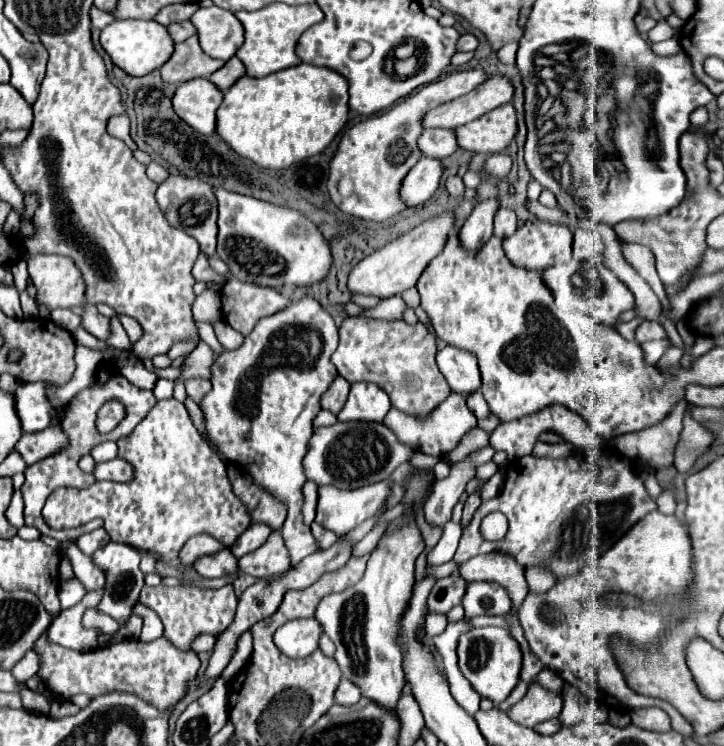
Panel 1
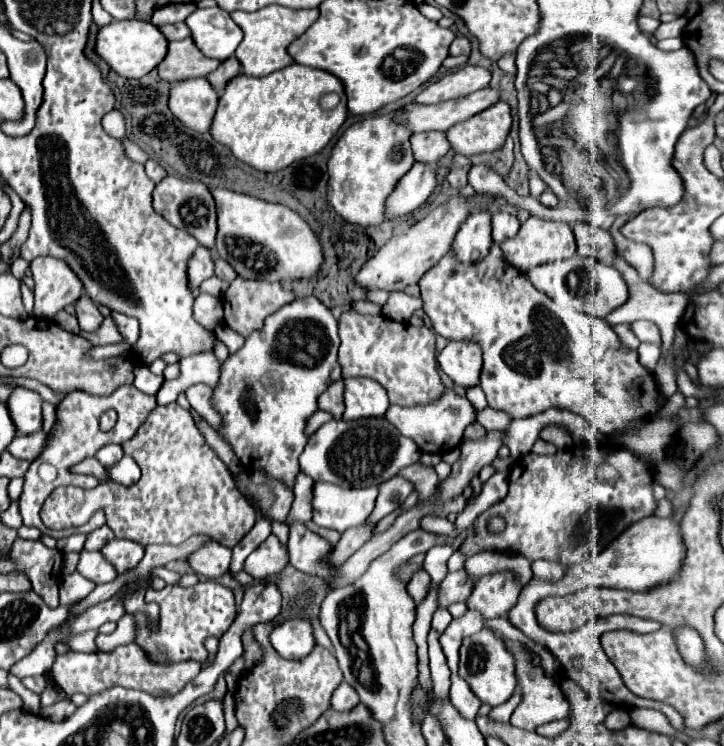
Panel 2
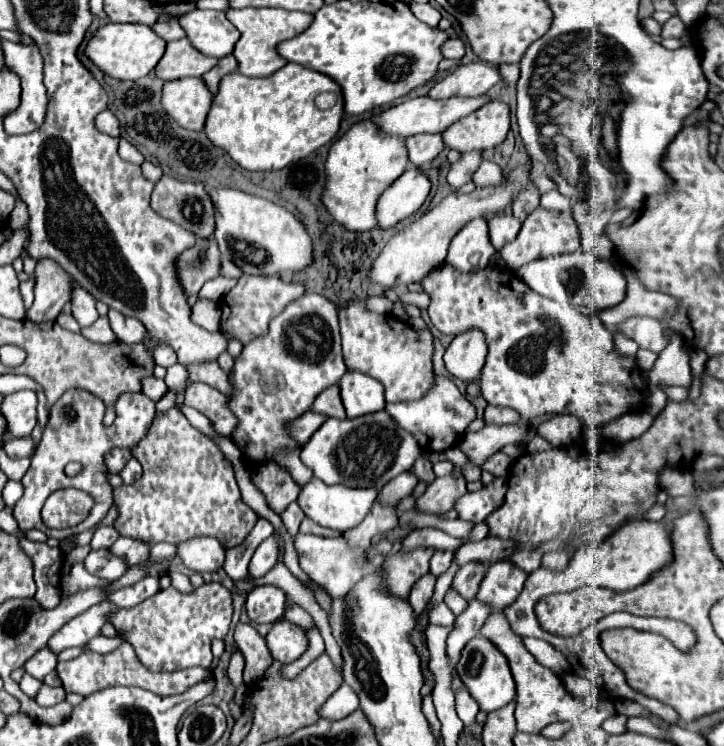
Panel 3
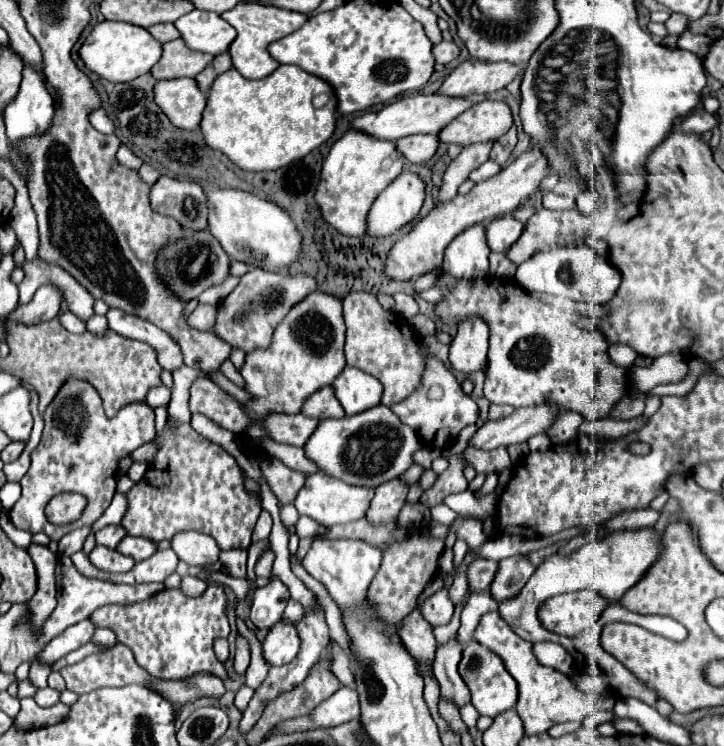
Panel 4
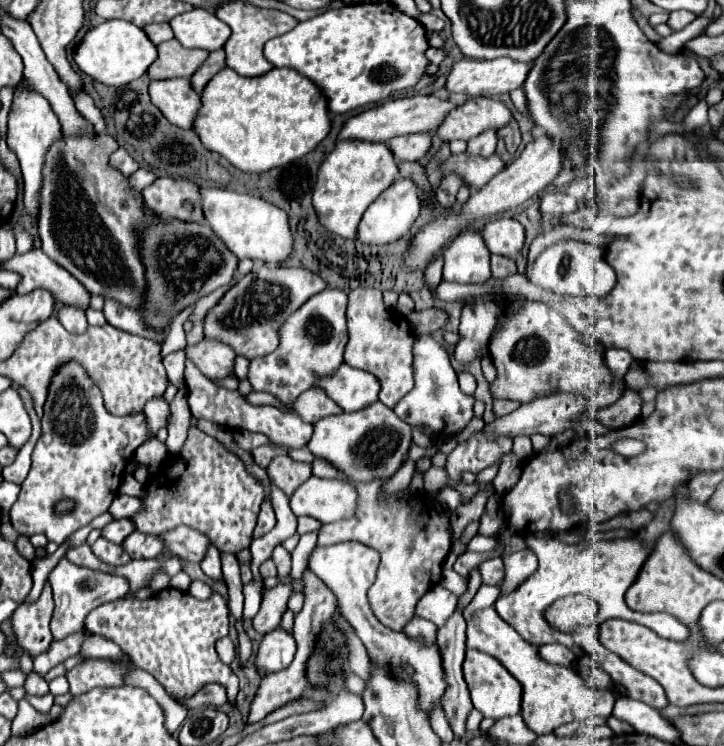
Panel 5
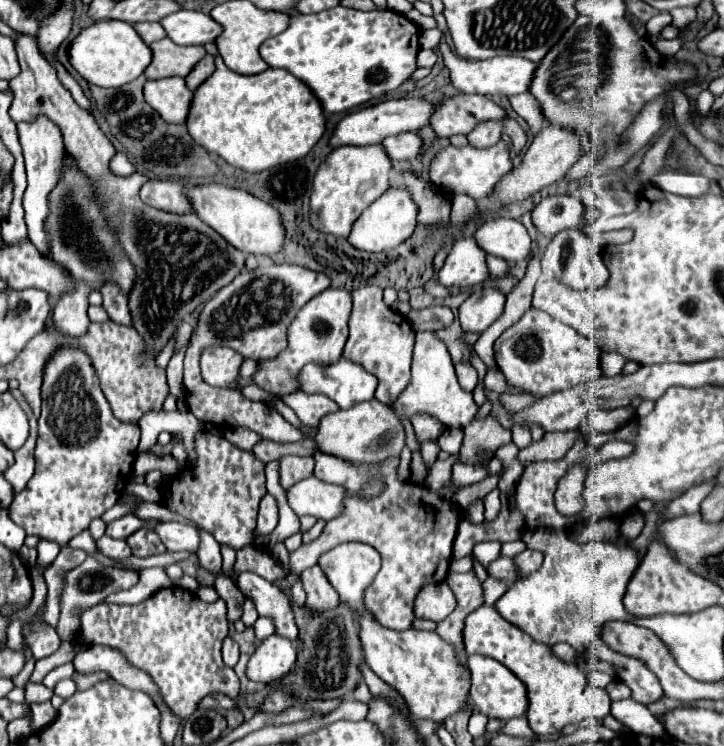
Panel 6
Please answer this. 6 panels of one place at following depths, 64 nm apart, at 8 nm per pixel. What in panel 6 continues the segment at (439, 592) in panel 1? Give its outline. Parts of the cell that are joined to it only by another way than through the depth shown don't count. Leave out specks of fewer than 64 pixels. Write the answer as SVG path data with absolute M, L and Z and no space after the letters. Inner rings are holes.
M496 558L490 566L488 566L488 576L498 578L506 584L512 584L512 558Z

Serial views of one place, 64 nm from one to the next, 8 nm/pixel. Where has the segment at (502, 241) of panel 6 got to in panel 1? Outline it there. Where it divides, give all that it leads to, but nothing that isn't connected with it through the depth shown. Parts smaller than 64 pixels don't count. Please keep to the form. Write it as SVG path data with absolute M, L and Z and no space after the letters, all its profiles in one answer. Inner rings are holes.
M500 208L494 218L494 236L508 238L516 232L516 214L510 208Z

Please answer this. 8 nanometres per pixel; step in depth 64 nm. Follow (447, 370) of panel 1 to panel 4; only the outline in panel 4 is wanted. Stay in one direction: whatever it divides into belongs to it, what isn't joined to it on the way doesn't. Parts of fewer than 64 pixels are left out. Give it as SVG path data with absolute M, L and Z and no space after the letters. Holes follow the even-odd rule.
M464 320L458 326L458 334L450 344L448 360L456 372L472 374L482 370L488 352L488 326L484 320Z

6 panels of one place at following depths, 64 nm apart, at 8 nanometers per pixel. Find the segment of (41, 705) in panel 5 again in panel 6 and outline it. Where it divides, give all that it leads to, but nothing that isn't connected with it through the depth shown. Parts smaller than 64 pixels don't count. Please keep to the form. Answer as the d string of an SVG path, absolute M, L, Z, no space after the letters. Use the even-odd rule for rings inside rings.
M50 700L42 704L32 704L32 730L42 730L56 718L56 710L52 708Z

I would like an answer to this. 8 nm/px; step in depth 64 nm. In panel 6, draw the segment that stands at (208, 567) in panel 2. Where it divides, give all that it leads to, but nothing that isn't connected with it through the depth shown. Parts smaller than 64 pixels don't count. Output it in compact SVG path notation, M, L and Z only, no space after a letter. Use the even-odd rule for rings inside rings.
M162 522L160 528L156 528L156 534L162 538L164 546L168 550L184 550L190 554L198 552L200 546L200 532L198 528L184 524L184 522Z

